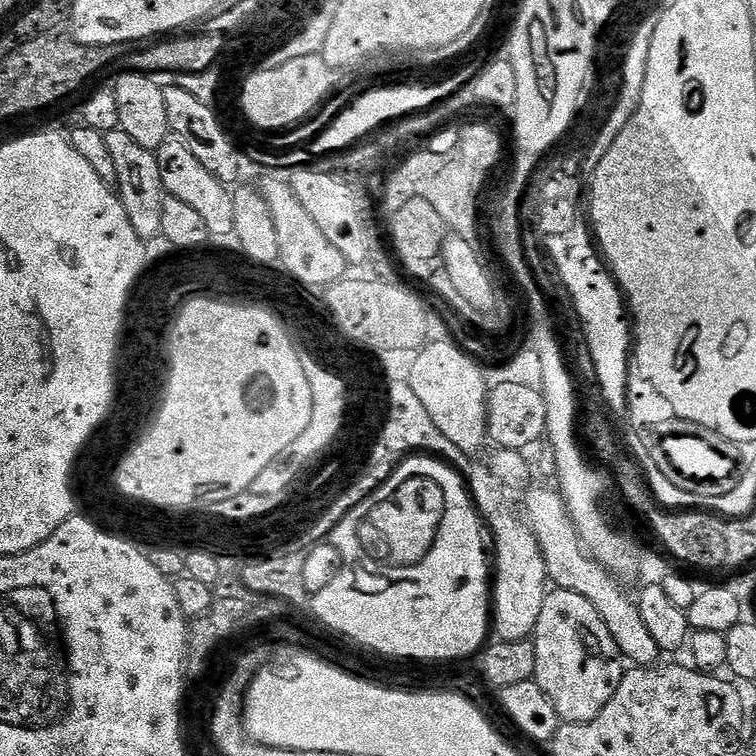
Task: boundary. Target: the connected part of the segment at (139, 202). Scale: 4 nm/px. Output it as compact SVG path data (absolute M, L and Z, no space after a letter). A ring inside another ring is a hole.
M119 127L113 132L105 132L104 137L114 161L114 171L118 173L114 188L130 218L130 226L134 226L141 240L151 242L160 236L162 206L166 195L162 186L162 170L158 170L156 153L146 150L146 146L138 146L138 142L134 142L134 138L130 138L130 134L126 134Z

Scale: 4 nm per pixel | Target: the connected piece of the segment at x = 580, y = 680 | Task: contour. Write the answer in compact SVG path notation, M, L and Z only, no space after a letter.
M565 588L549 591L542 602L542 614L538 614L538 626L534 633L536 646L536 685L554 702L561 721L565 725L579 726L582 722L594 722L598 714L614 698L614 690L622 682L626 661L621 656L602 614L582 594L574 594Z

